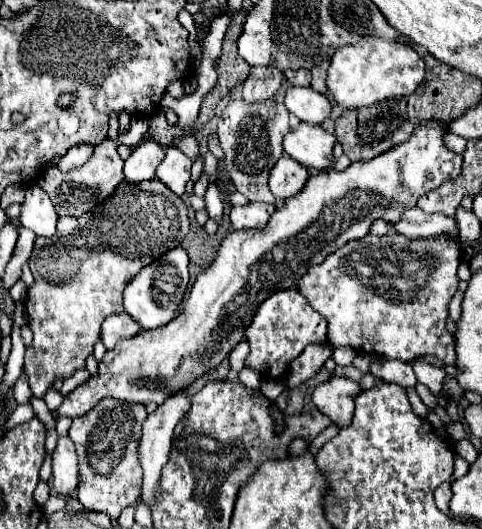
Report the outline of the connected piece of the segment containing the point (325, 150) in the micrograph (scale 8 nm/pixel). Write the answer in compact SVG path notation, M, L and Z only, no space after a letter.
M299 124L299 128L291 130L285 140L285 152L311 170L327 170L333 162L333 142L335 136L313 124Z

